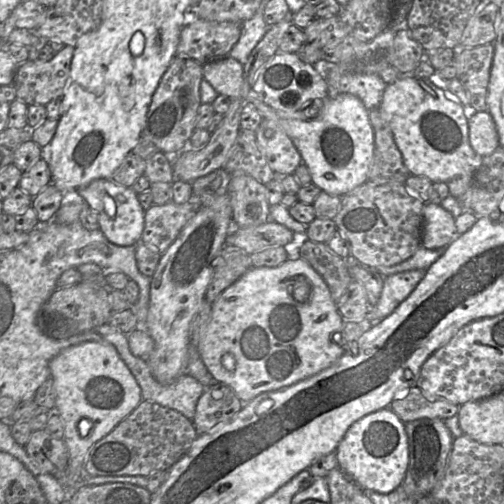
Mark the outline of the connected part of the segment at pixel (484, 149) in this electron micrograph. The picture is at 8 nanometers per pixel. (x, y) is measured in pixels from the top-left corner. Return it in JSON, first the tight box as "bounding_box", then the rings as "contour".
{"bounding_box":[469,111,499,156],"contour":[[[488,111],[469,112],[469,142],[475,153],[480,156],[491,155],[499,146],[496,125]]]}

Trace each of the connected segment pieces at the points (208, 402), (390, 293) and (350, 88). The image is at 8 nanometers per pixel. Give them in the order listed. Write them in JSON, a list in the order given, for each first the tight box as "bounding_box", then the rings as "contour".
[{"bounding_box":[192,382,244,434],"contour":[[[215,382],[199,398],[192,421],[199,434],[207,433],[231,421],[244,406],[230,386]]]},{"bounding_box":[368,270,426,323],"contour":[[[409,270],[385,277],[380,298],[376,306],[370,308],[368,318],[372,323],[390,315],[413,292],[425,273],[426,270]]]},{"bounding_box":[315,60,387,111],"contour":[[[324,60],[315,63],[315,69],[325,78],[328,87],[338,94],[358,97],[369,111],[380,106],[387,84],[378,74],[345,74],[335,63]]]}]

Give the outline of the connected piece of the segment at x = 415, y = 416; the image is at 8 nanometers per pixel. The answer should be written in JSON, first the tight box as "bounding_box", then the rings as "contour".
{"bounding_box":[390,385,459,422],"contour":[[[416,385],[398,395],[390,404],[402,422],[428,418],[446,420],[457,415],[459,406],[438,396],[424,393]]]}

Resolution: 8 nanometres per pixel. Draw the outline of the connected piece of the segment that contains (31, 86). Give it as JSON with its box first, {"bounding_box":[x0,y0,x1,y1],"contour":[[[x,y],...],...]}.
{"bounding_box":[13,45,75,106],"contour":[[[65,45],[49,61],[27,60],[18,65],[13,85],[16,99],[27,105],[46,106],[55,98],[62,98],[75,47]]]}

